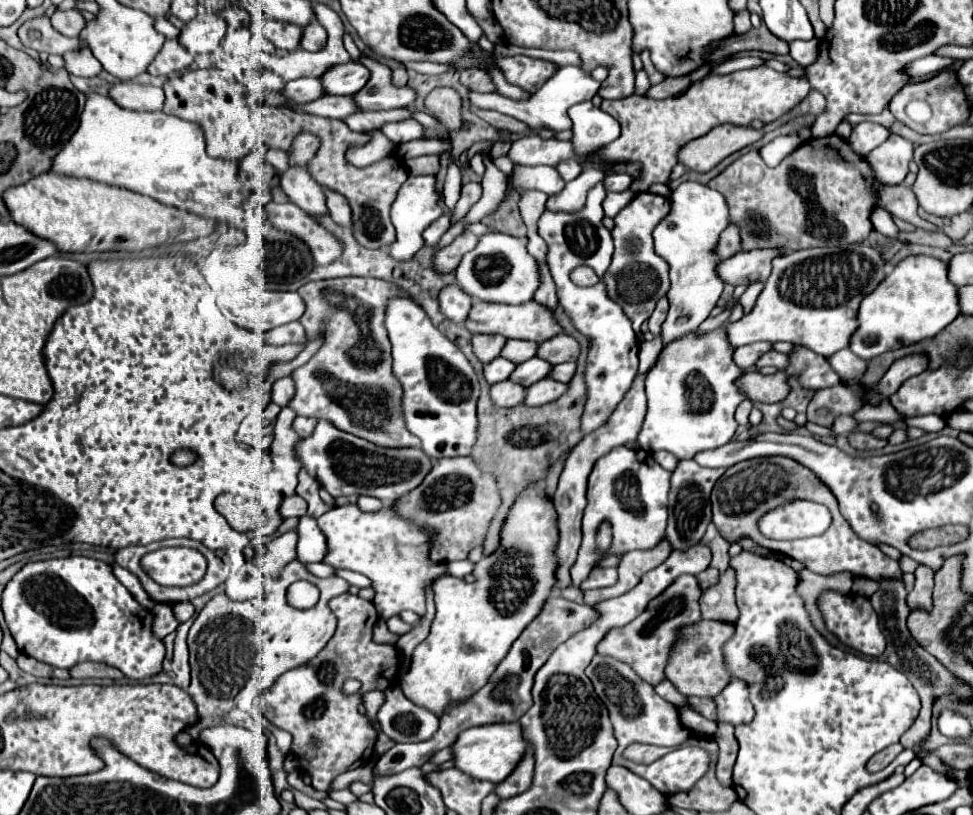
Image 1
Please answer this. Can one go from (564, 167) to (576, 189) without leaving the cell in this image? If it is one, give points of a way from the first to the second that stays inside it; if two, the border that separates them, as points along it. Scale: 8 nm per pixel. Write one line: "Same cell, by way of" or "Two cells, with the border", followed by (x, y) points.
Two cells, with the border (566, 183), (577, 178), (577, 176), (579, 176), (579, 174), (581, 174), (581, 172), (584, 169)

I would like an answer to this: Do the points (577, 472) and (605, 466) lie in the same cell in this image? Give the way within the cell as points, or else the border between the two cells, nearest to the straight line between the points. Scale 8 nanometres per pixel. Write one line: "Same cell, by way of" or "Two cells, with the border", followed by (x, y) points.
Two cells, with the border (578, 552), (582, 544), (582, 519), (588, 504), (586, 491), (589, 474), (595, 462), (601, 456), (610, 452), (615, 446), (625, 445)

